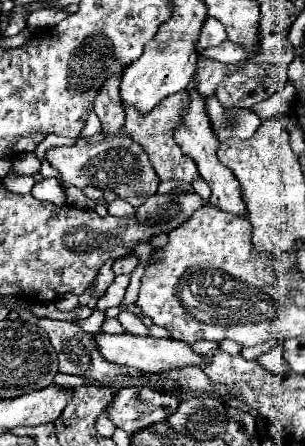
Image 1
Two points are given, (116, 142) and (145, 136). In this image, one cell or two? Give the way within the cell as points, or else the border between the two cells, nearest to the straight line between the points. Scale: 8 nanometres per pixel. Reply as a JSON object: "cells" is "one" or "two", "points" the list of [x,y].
{"cells":"two","points":[[125,107],[123,133],[135,139],[148,153],[150,162],[153,163],[154,170],[157,170],[161,182]]}

